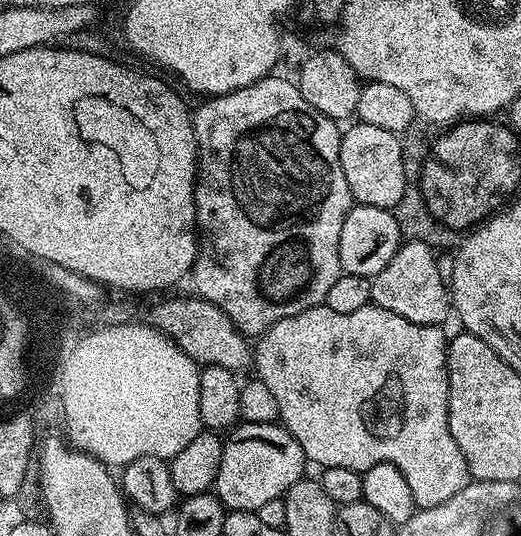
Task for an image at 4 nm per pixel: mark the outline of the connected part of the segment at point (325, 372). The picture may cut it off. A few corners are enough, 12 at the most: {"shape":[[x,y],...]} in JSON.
{"shape":[[369,303],[259,334],[317,466],[390,463],[417,509],[469,488],[448,343]]}

